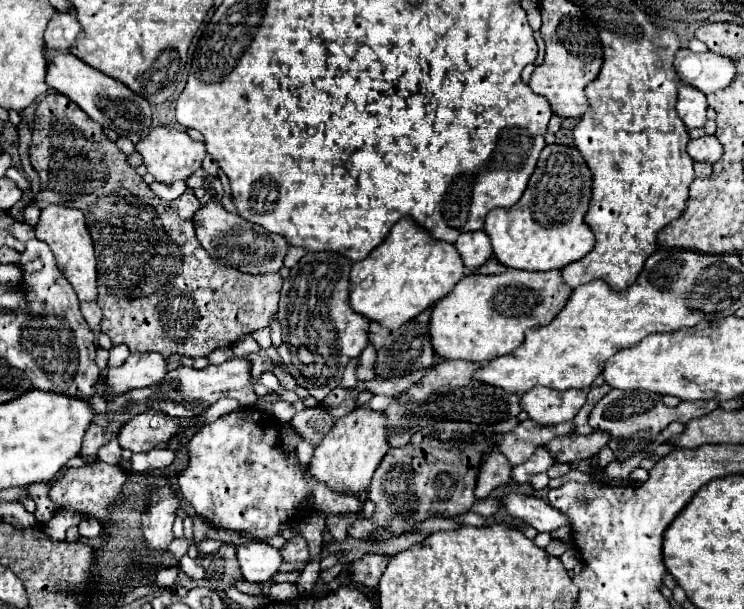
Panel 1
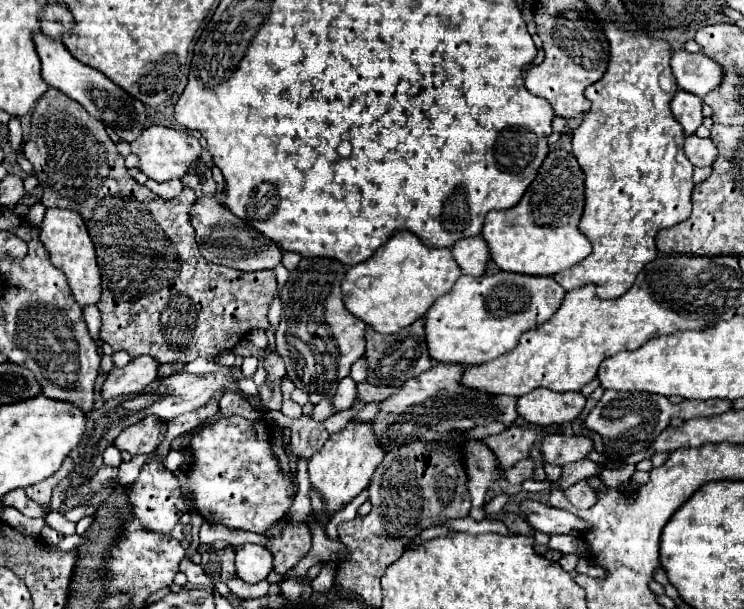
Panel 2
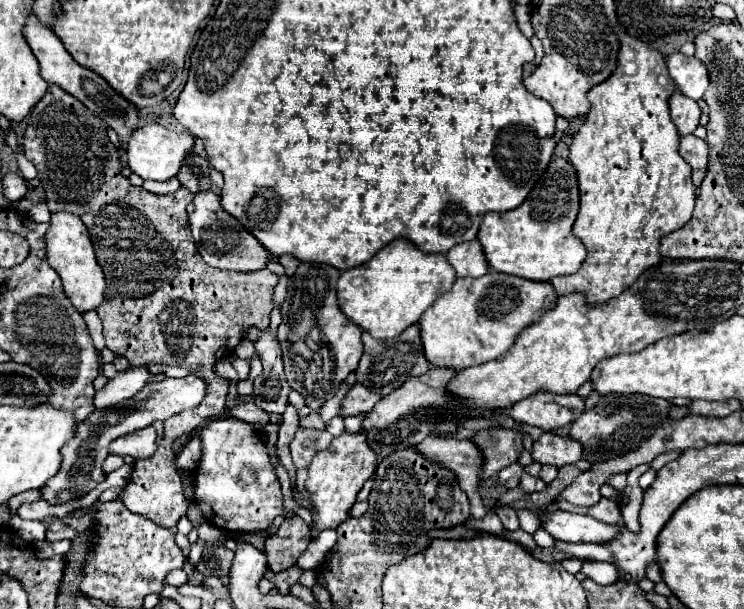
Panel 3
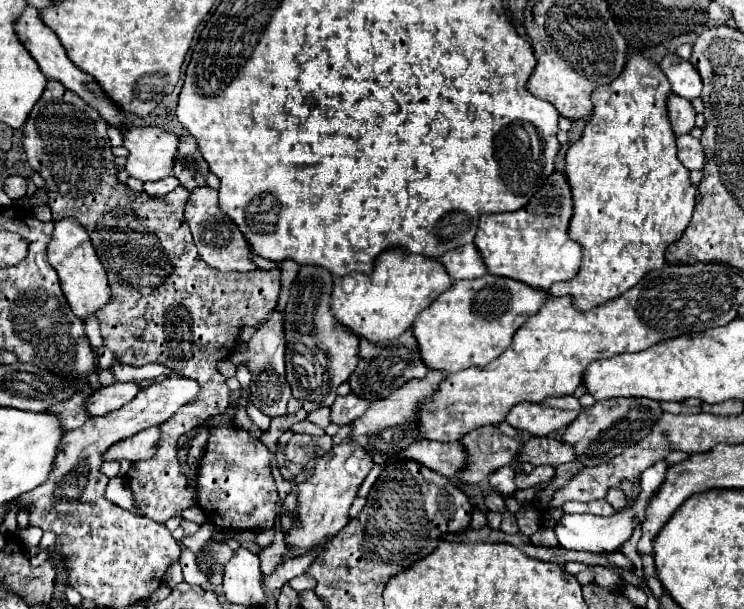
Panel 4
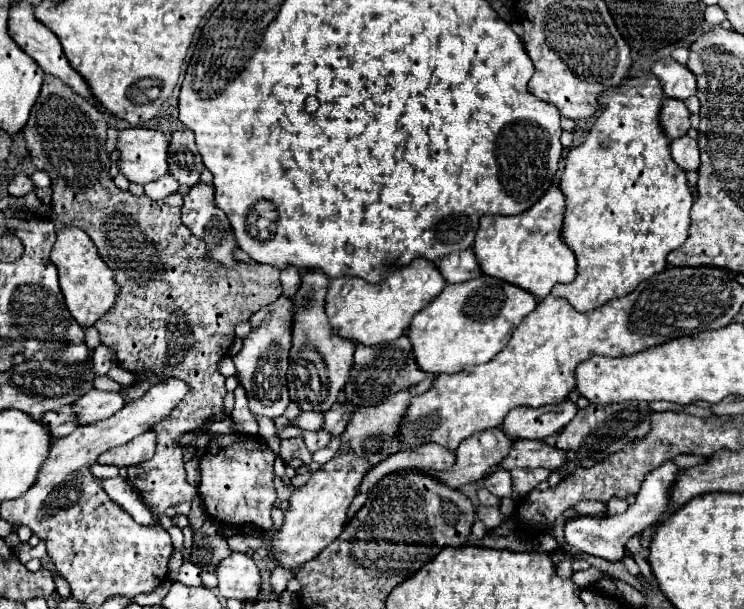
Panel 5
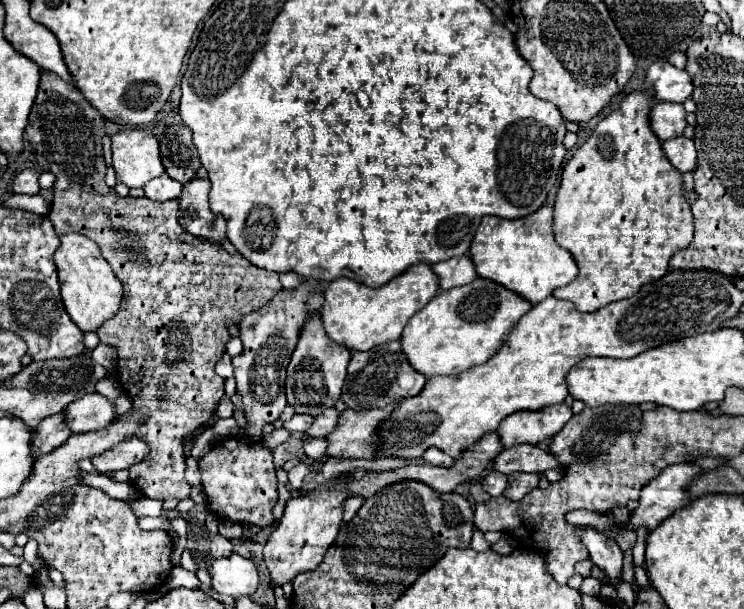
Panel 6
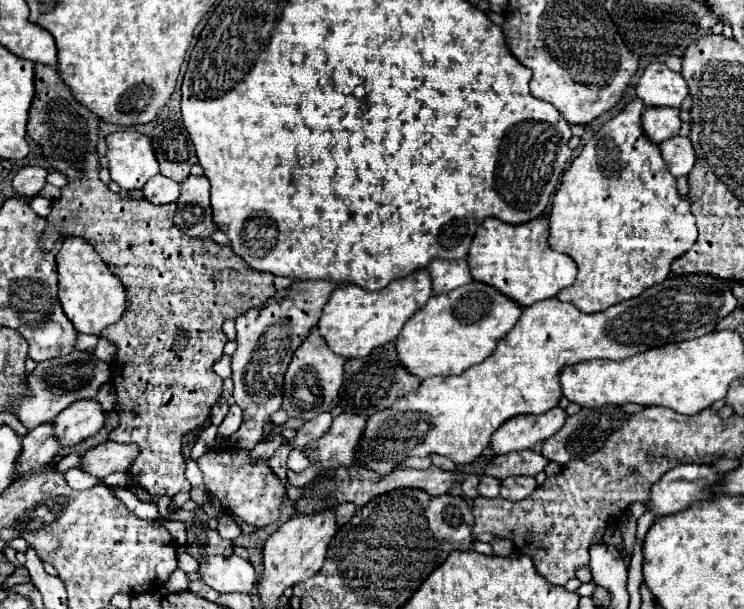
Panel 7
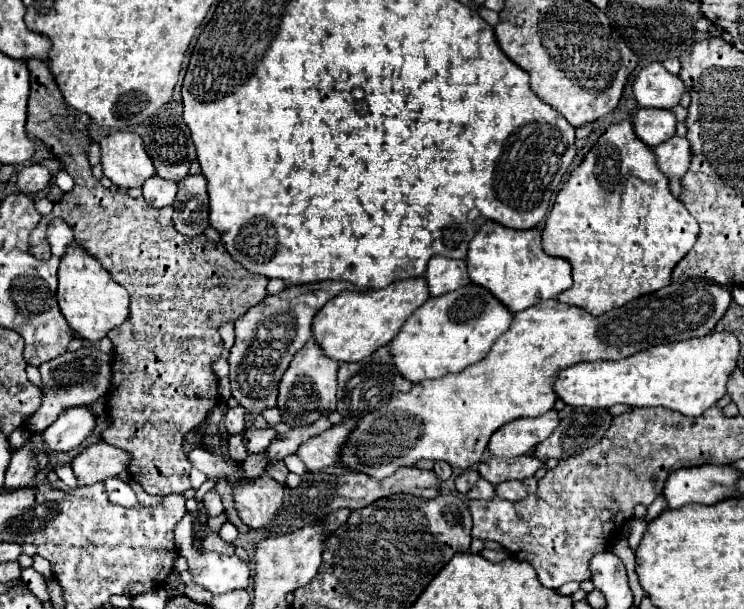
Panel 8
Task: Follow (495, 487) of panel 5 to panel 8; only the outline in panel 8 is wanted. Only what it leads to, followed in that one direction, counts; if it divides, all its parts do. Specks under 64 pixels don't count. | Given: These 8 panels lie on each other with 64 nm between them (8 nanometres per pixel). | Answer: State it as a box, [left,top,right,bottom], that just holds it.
[468,478,496,500]

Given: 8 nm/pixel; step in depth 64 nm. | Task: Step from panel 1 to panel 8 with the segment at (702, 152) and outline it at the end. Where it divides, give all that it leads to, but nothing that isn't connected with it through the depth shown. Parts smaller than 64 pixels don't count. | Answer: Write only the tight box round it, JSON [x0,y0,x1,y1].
[654,136,692,178]

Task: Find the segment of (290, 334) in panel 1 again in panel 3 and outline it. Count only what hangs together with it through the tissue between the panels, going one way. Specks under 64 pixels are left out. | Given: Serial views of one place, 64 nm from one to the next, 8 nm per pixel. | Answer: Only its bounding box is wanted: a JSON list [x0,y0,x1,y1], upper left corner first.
[276,262,362,410]

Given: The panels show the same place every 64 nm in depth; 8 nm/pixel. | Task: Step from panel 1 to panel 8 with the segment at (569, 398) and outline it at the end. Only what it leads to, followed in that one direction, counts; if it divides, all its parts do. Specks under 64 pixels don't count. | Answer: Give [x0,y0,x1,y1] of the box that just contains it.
[488,410,560,458]

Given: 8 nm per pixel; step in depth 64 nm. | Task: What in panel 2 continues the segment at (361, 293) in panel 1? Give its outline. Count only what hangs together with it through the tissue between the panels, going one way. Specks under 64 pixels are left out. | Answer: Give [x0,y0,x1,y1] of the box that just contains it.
[342,230,462,334]

